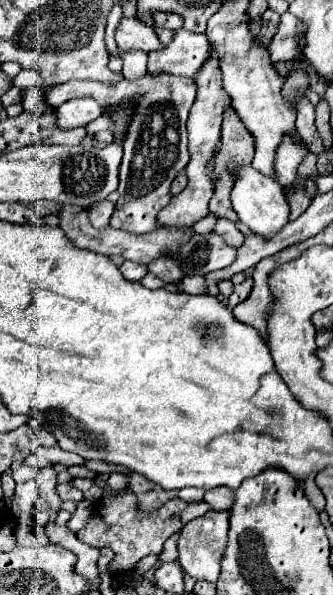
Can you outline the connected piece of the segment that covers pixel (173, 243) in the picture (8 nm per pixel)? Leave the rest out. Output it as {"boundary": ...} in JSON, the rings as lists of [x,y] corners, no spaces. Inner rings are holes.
{"boundary":[[[61,205],[61,211],[57,213],[61,223],[59,227],[63,229],[65,237],[77,245],[79,249],[89,249],[89,251],[95,251],[95,253],[101,253],[101,255],[121,255],[129,261],[137,261],[137,263],[145,263],[149,265],[157,255],[161,253],[171,253],[177,257],[179,253],[179,247],[193,235],[191,229],[155,229],[155,233],[145,233],[145,235],[133,235],[133,233],[127,233],[127,231],[117,231],[113,227],[107,227],[107,229],[95,229],[89,219],[87,219],[87,211],[77,207],[77,205]]]}

